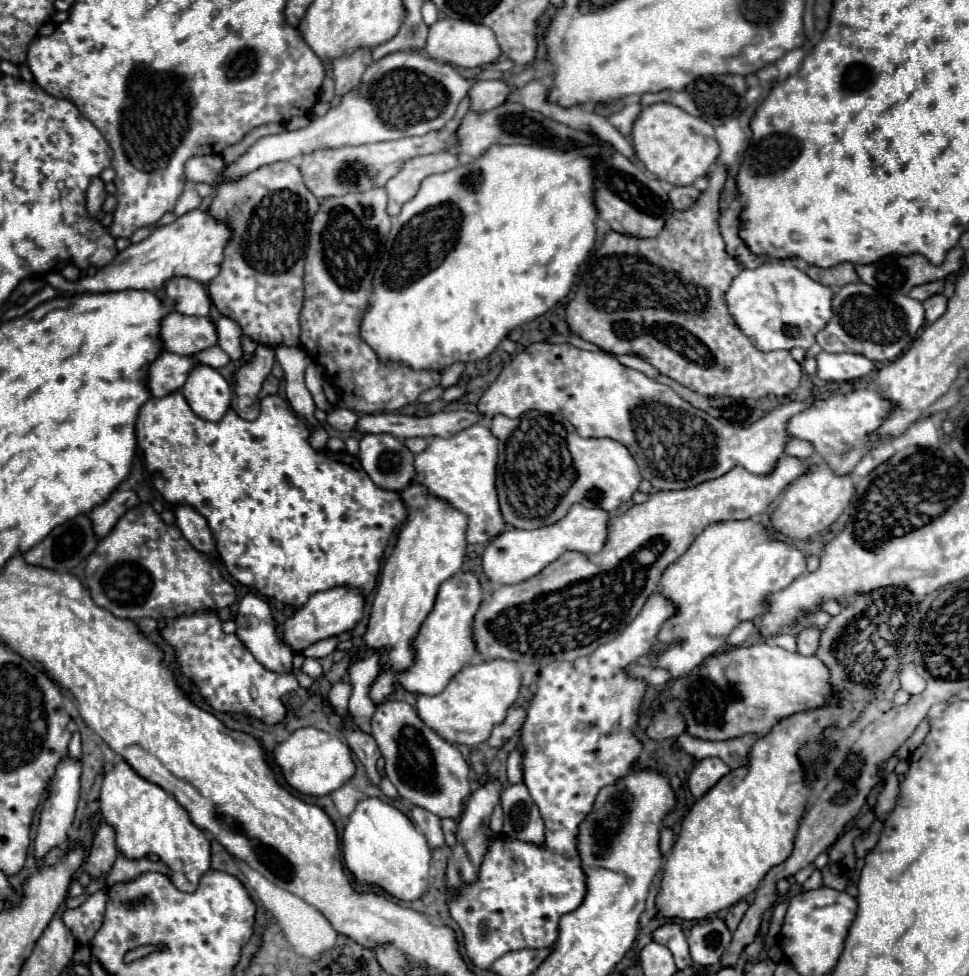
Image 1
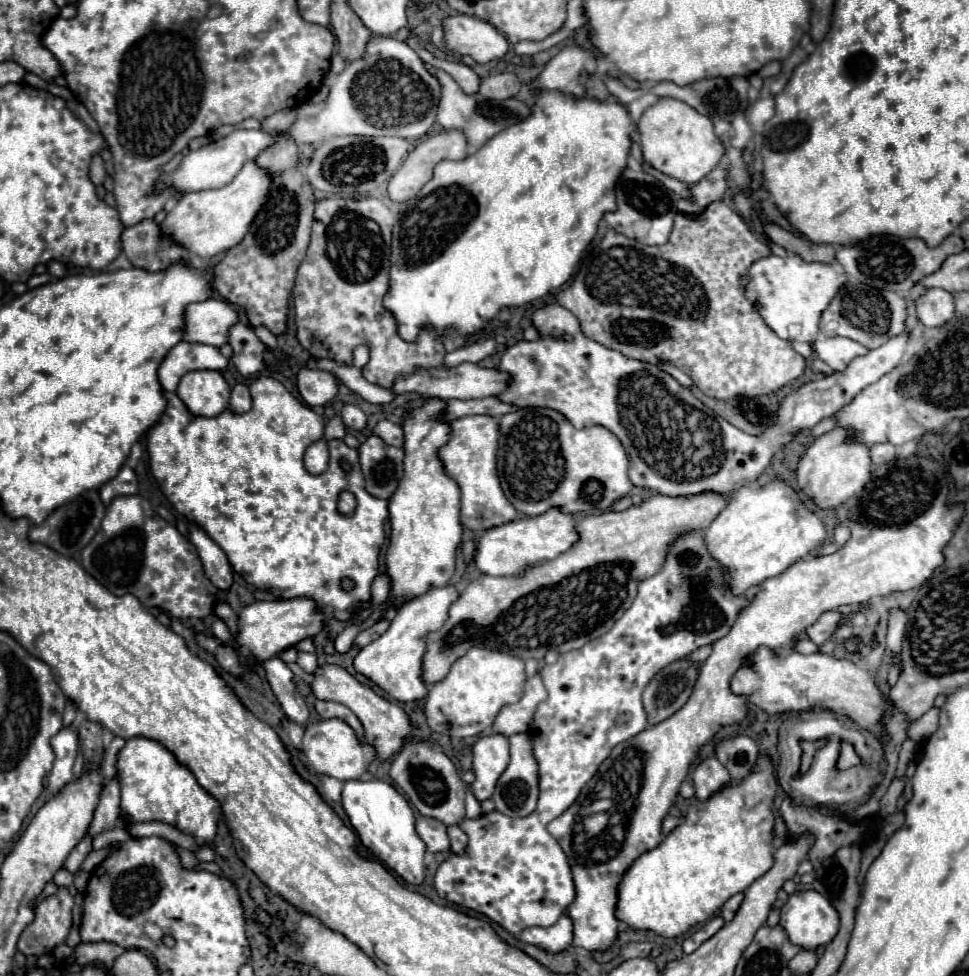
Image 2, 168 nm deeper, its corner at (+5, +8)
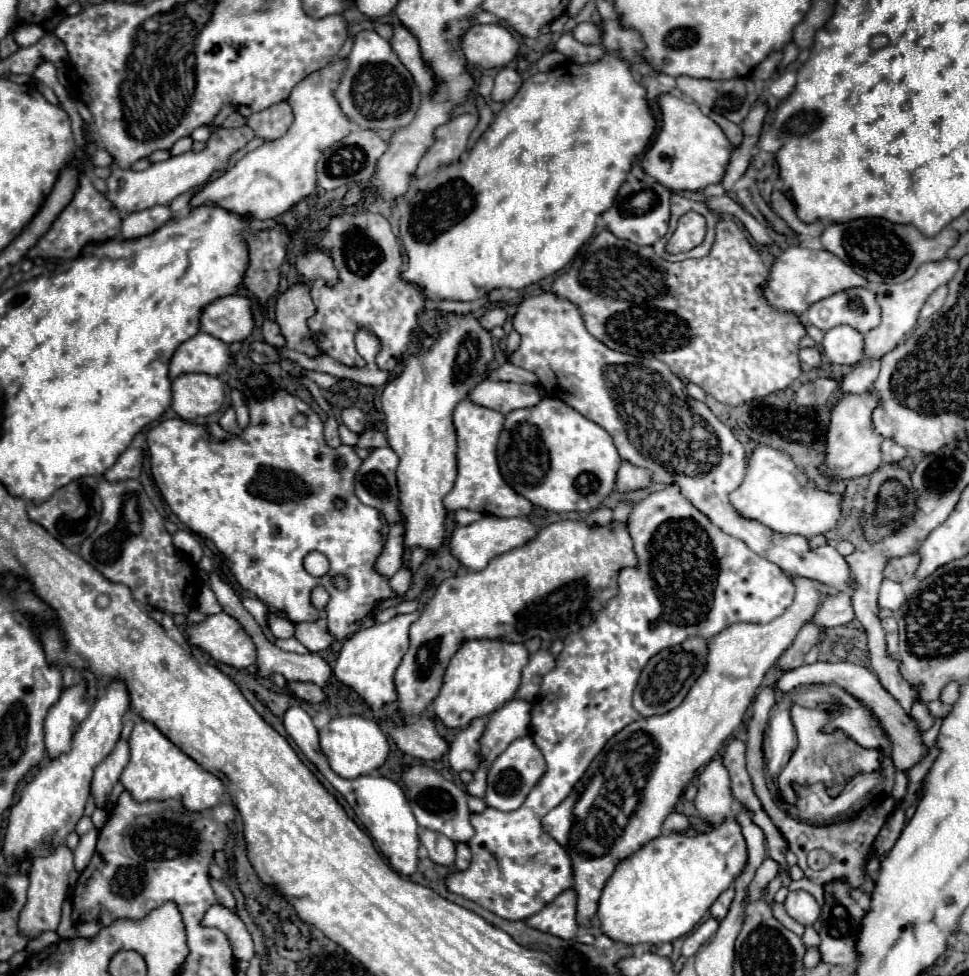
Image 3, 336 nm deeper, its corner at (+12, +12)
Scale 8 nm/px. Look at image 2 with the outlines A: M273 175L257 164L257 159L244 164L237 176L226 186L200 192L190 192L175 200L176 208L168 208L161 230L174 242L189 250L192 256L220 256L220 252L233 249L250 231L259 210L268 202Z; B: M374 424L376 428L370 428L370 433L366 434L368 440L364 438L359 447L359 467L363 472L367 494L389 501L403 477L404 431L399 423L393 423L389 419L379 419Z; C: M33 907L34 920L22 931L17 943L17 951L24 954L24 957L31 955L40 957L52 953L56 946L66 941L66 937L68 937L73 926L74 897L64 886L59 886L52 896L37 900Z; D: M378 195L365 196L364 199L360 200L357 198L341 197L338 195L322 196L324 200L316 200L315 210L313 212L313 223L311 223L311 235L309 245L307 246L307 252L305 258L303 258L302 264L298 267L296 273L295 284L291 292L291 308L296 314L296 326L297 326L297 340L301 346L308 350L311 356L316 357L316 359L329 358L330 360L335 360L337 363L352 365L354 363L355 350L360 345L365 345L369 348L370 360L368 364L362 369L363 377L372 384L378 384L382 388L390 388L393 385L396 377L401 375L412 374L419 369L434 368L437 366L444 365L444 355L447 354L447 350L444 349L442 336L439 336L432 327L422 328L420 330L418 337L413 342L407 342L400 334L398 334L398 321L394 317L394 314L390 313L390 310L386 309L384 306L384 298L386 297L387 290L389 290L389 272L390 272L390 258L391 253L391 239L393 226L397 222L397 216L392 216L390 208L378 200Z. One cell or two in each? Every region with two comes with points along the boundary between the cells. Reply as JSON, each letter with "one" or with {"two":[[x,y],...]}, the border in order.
{"A":"one","B":{"two":[[370,433],[373,432],[390,445],[402,448]]},"C":"one","D":"one"}

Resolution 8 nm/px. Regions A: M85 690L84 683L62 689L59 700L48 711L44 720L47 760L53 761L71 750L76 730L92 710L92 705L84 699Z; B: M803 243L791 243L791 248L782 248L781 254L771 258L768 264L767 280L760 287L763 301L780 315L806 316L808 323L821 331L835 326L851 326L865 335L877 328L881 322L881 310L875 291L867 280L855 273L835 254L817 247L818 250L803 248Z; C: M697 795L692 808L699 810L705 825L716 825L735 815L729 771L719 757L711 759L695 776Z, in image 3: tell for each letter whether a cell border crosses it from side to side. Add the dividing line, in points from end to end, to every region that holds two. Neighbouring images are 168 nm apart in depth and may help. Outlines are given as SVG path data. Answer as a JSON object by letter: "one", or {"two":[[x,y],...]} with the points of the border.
{"A":"one","B":{"two":[[868,286],[849,287],[823,297],[807,310],[806,315]]},"C":"one"}

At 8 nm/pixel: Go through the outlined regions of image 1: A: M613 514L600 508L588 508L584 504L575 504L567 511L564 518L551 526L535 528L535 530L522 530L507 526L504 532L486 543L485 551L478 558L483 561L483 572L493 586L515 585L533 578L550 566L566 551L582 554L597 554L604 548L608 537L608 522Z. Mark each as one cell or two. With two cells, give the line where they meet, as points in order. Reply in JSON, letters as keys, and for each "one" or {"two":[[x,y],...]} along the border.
{"A":"one"}

